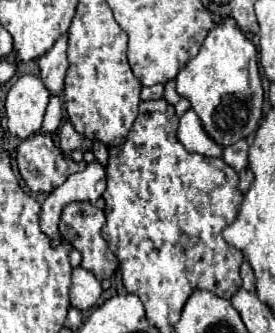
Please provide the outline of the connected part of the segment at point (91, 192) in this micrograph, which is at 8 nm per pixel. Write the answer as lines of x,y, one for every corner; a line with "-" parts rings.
98,162
88,164
82,172
76,172
66,178
62,186
52,190
48,198
42,202
42,212
40,212
40,228
52,238
52,246
60,244
60,234
58,234
58,220
66,204
70,202
92,202
104,194
106,190
106,172
104,166

